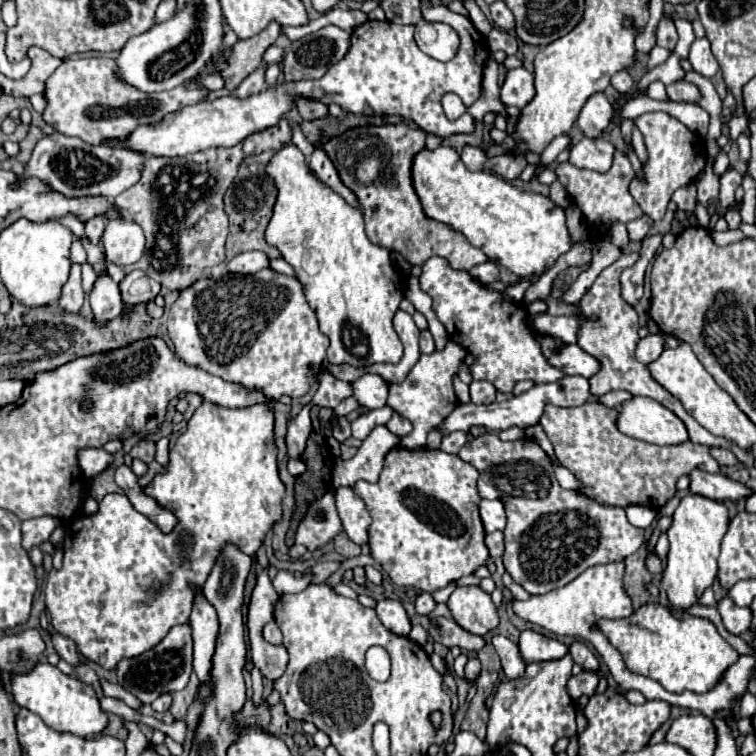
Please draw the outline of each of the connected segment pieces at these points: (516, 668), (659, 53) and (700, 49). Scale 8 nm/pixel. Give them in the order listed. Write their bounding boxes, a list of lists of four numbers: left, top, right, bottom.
[[492,635,526,679],[648,45,670,69],[688,39,720,79]]

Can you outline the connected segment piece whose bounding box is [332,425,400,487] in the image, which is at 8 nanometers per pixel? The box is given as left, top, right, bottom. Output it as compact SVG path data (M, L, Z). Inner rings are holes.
M386 425L374 427L368 439L362 441L358 453L350 461L338 461L332 469L334 487L352 487L356 481L378 481L386 453L400 443L400 437L394 437Z

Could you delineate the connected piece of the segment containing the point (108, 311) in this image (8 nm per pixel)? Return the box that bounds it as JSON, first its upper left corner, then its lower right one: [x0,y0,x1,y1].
[90,277,124,327]

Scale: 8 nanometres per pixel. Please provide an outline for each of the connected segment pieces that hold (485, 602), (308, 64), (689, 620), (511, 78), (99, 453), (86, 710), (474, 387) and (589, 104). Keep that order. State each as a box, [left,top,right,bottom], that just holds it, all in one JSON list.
[[448,587,498,637],[284,25,350,81],[596,603,740,693],[502,67,534,107],[78,449,112,477],[10,663,108,737],[470,381,496,405],[576,93,614,139]]

